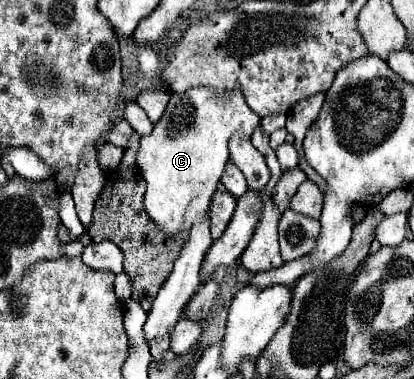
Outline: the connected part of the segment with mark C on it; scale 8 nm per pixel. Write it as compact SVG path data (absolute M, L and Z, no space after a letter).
M192 87L184 93L172 93L170 103L162 115L162 119L154 125L154 131L140 139L138 151L138 167L142 177L146 179L146 195L144 209L152 217L152 221L164 229L164 233L172 237L186 239L192 223L202 215L202 211L210 205L212 195L216 193L220 175L224 165L228 163L228 139L234 133L250 135L254 127L260 123L260 117L246 105L246 99L240 89L234 89L226 101L220 101L218 95L208 87Z

